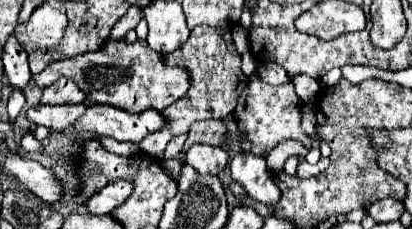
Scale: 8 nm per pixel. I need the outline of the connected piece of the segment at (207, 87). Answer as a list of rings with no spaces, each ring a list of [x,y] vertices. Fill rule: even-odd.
[[[196,27],[192,29],[188,41],[174,53],[164,55],[164,63],[168,67],[182,67],[190,71],[190,89],[184,97],[180,97],[174,105],[166,107],[162,113],[166,113],[166,119],[170,119],[170,127],[166,131],[156,131],[150,135],[150,139],[144,139],[140,143],[140,149],[162,159],[162,153],[166,149],[166,143],[172,135],[188,133],[190,125],[200,119],[222,119],[228,113],[234,111],[236,99],[240,91],[248,85],[248,77],[240,69],[240,53],[234,47],[230,29],[218,29],[218,27]]]

